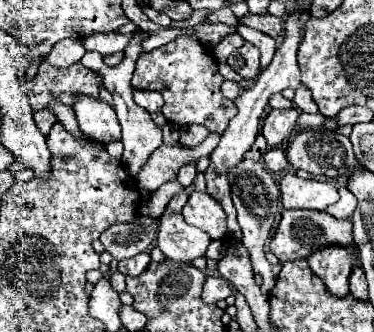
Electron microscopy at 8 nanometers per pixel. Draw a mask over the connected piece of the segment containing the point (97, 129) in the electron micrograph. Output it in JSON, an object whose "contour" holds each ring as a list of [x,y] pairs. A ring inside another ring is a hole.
{"contour":[[[76,93],[72,111],[76,113],[80,131],[86,133],[88,137],[94,137],[94,141],[110,143],[114,139],[120,139],[116,113],[112,105],[104,103],[100,97]]]}

